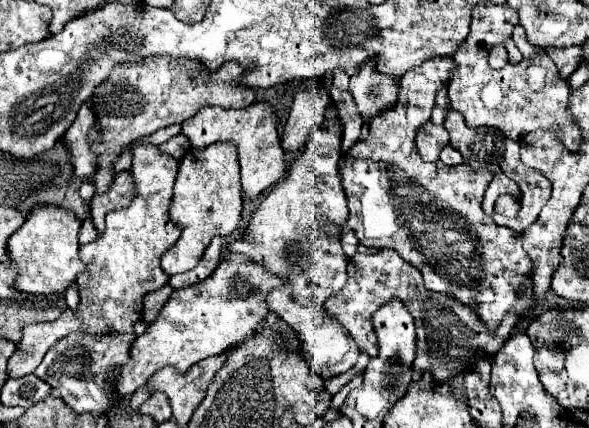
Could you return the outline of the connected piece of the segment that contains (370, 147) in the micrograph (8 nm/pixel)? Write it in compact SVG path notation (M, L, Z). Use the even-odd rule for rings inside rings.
M453 58L427 60L425 64L405 72L401 76L397 106L387 114L371 120L367 136L363 136L347 152L345 168L341 170L343 190L349 200L347 226L355 230L359 242L365 246L397 250L407 262L415 264L421 270L427 290L447 294L451 298L457 298L459 302L467 302L469 308L477 312L485 322L489 332L495 332L507 312L515 308L513 304L515 300L519 300L519 292L523 292L527 272L531 272L531 260L527 260L527 252L523 252L521 234L505 226L497 226L493 218L481 210L483 194L493 180L493 172L471 170L467 164L447 166L441 160L423 162L419 152L415 150L415 132L431 118L435 96L441 88L449 86L451 72L455 72ZM357 200L361 204L359 214L355 214Z

